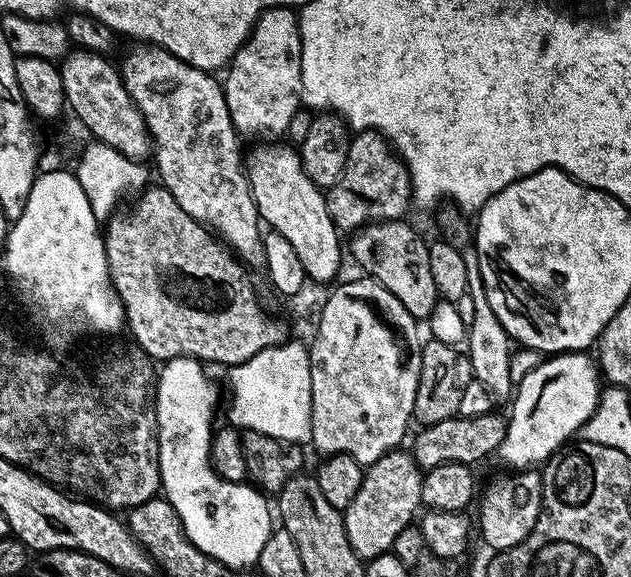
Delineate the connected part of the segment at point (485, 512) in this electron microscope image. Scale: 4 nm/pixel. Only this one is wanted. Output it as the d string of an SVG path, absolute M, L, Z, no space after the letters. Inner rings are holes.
M514 470L510 476L498 476L494 484L486 488L486 493L481 493L478 508L478 520L476 516L476 528L482 531L482 540L490 550L511 548L524 538L536 526L536 518L542 509L542 477L534 470ZM482 500L482 505L481 504Z

